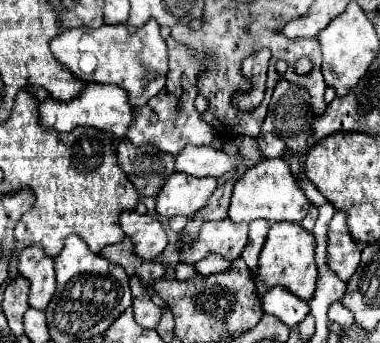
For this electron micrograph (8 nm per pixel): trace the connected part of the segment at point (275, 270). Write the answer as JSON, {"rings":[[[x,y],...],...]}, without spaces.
{"rings":[[[273,223],[259,255],[257,275],[269,285],[281,285],[289,289],[293,295],[311,301],[317,283],[317,267],[315,267],[315,237],[299,223]]]}

